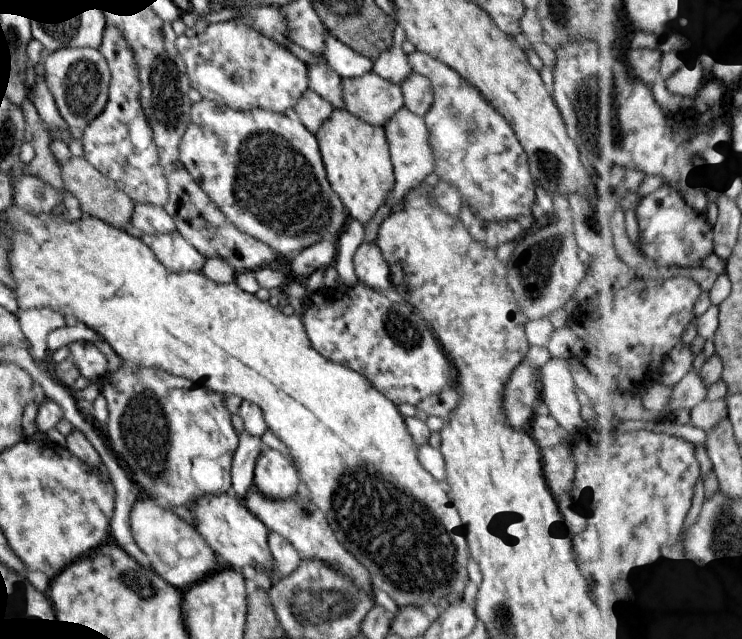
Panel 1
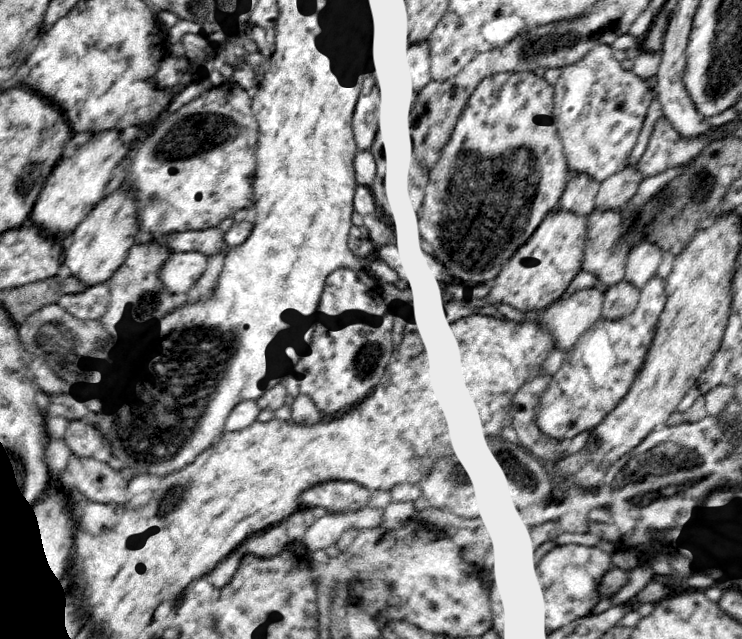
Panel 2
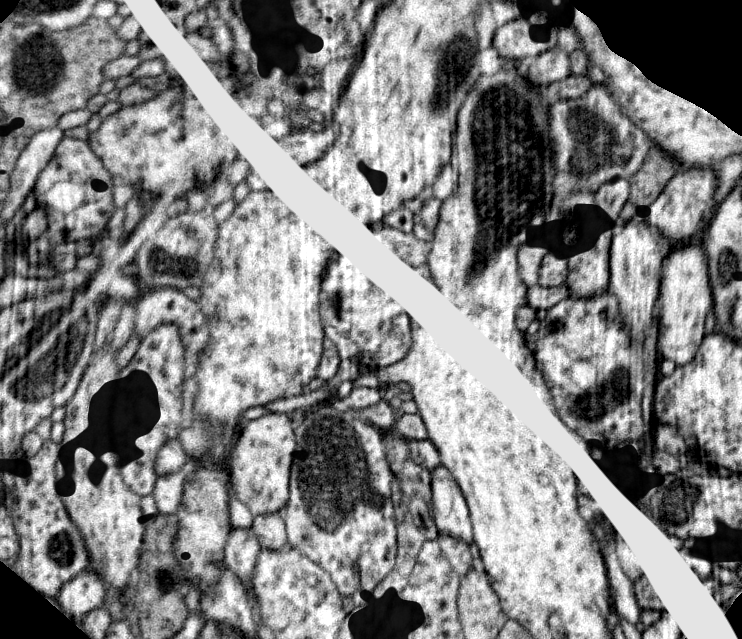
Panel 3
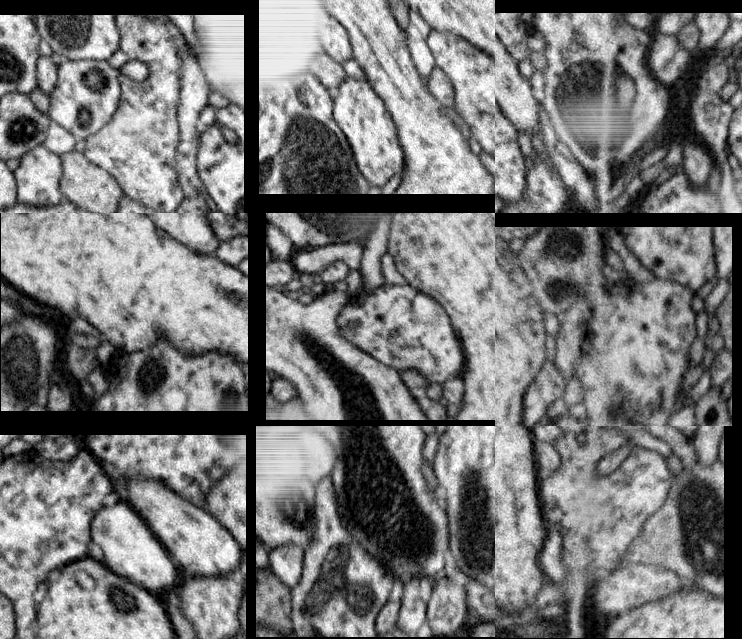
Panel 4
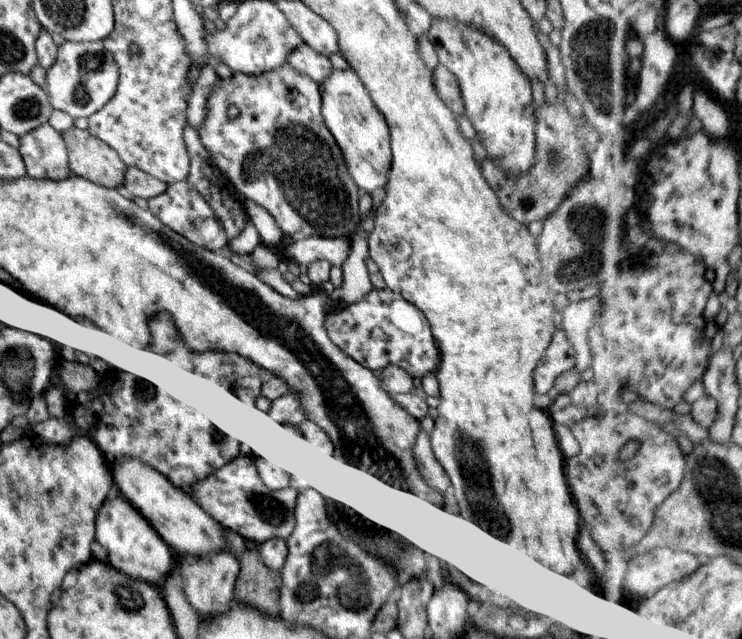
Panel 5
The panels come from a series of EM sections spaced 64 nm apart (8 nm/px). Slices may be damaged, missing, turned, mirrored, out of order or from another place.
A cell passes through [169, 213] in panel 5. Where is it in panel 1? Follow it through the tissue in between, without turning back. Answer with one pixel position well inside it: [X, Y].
[170, 249]

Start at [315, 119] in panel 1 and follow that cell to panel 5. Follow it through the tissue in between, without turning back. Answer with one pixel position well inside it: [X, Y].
[303, 60]

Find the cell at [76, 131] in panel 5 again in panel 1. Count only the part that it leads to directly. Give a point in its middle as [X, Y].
[97, 195]

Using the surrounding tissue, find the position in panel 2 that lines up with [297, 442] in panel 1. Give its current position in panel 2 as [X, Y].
[220, 282]

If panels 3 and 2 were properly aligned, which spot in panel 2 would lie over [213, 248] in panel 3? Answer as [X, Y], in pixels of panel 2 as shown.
[445, 472]

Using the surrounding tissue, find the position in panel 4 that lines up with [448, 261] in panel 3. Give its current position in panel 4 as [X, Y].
[389, 389]

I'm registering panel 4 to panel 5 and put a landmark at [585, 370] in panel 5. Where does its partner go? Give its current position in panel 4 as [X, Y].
[580, 397]

